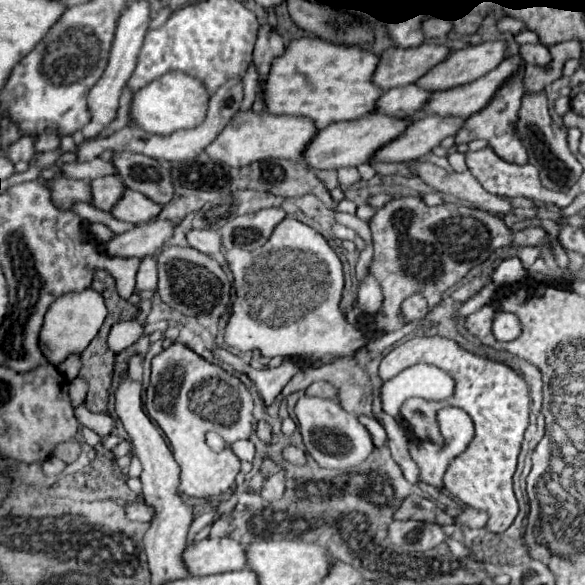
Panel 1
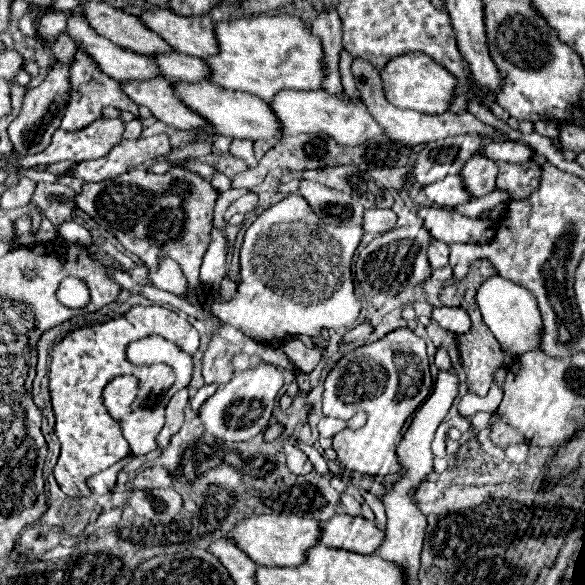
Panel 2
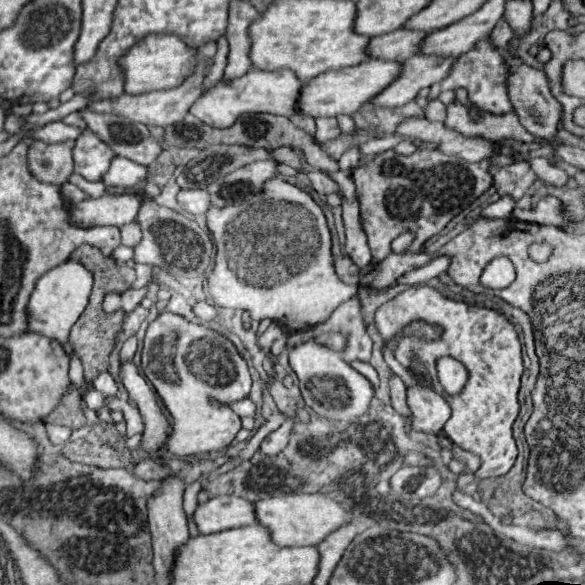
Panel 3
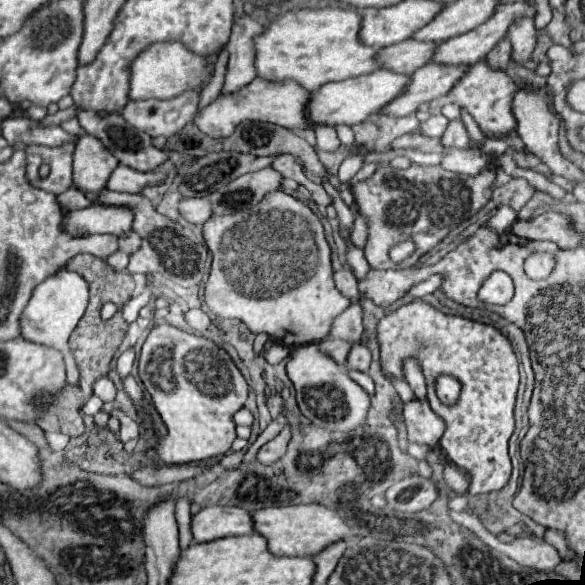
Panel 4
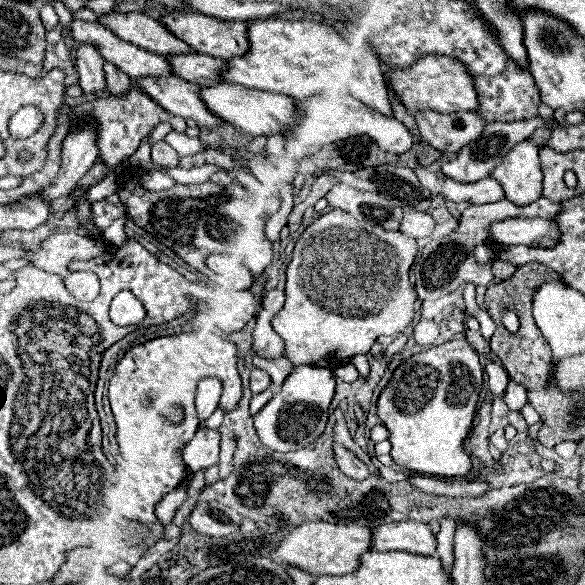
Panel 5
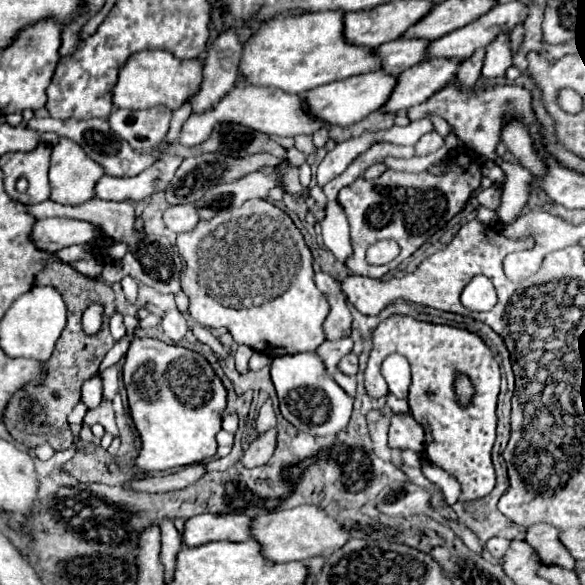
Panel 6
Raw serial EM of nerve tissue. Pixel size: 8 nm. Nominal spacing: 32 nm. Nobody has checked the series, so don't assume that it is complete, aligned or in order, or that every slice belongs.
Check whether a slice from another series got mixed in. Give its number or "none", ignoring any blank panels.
none

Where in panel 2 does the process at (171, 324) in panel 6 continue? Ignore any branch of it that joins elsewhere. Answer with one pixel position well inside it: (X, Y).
(360, 332)

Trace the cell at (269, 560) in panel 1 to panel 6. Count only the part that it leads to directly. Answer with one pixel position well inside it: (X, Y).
(303, 533)

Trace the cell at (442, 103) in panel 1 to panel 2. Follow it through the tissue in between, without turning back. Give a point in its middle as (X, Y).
(120, 66)

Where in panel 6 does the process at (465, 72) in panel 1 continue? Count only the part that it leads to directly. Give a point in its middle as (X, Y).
(456, 12)

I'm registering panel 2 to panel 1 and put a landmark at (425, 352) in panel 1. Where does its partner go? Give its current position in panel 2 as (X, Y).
(156, 320)

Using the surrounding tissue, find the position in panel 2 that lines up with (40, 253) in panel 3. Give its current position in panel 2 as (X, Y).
(528, 272)

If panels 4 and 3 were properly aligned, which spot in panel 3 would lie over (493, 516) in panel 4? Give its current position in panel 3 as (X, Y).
(500, 501)

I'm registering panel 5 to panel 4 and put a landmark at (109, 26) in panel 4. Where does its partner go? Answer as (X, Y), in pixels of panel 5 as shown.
(497, 37)

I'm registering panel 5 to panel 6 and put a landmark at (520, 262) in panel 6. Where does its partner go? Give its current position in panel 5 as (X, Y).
(82, 280)

